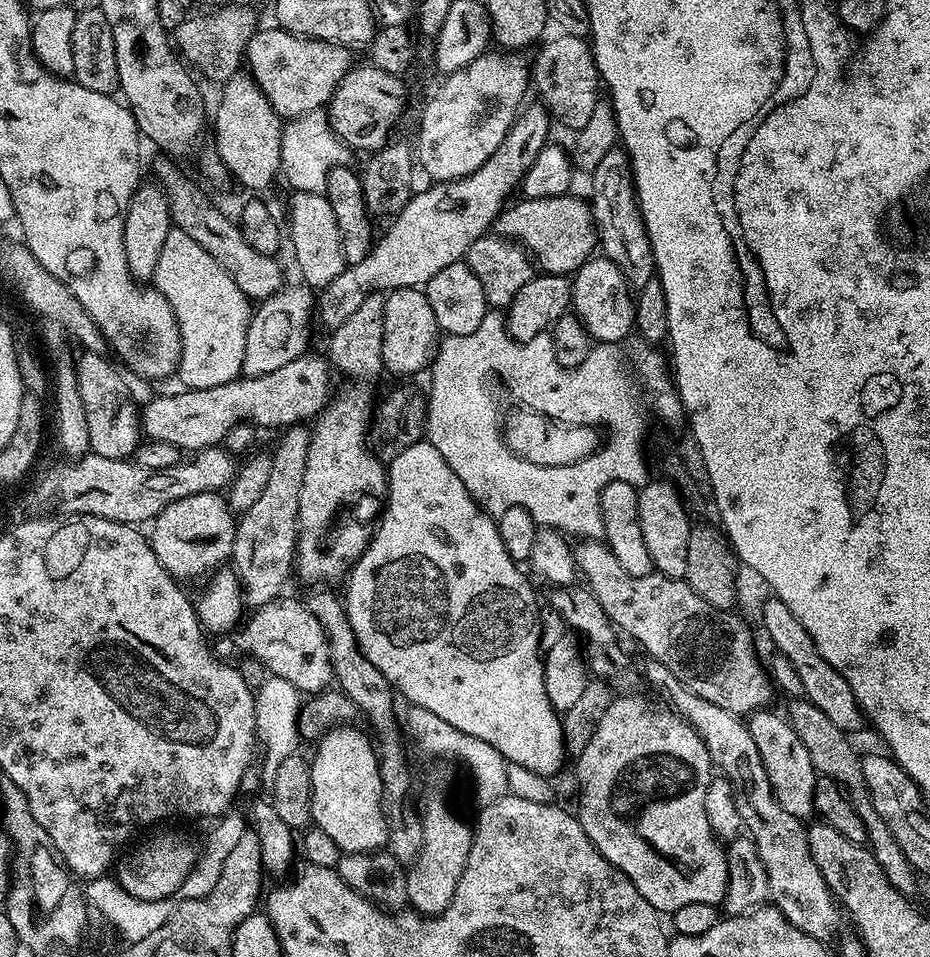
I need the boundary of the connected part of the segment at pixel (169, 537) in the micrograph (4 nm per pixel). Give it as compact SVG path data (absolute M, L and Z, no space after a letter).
M220 492L190 494L170 502L151 521L150 543L158 562L178 582L207 577L229 563L238 520Z

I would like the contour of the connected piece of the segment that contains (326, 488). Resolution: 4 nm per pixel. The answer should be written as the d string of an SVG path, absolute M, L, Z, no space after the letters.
M375 292L374 294L370 294L366 298L366 302L362 302L362 306L358 306L358 310L354 310L354 314L350 314L350 318L346 318L346 322L342 322L342 326L338 326L337 328L331 329L330 336L332 336L332 341L328 344L328 352L327 355L330 357L330 364L333 369L337 373L340 372L344 376L349 376L350 379L356 380L353 382L353 384L348 384L345 386L344 389L341 390L340 393L337 391L335 395L329 399L328 403L325 404L324 409L320 412L320 415L315 417L314 420L314 427L312 428L312 437L310 438L310 446L308 447L308 453L306 454L306 478L302 478L302 494L300 495L300 501L298 502L298 518L300 519L300 534L296 537L296 563L294 565L295 571L298 573L300 572L300 576L304 580L309 580L310 583L312 583L312 586L320 586L323 585L325 582L332 582L328 580L340 580L343 581L345 577L347 577L351 567L353 564L355 564L357 558L364 553L366 550L366 546L368 545L369 540L372 538L372 533L374 531L374 525L377 523L378 517L384 507L384 502L388 494L388 474L385 468L385 465L382 463L379 456L376 455L375 452L372 451L370 447L370 425L372 423L372 417L374 415L374 400L372 404L372 388L370 385L367 384L364 380L376 380L380 376L380 372L383 373L385 371L384 363L382 362L382 322L386 319L386 302L384 301L385 293L383 292Z

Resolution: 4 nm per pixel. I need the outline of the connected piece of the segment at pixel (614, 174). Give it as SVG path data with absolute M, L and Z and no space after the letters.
M615 146L590 173L591 194L588 194L592 217L595 220L597 241L601 253L623 270L629 285L636 290L646 285L656 274L649 234L636 200L631 159L621 147Z

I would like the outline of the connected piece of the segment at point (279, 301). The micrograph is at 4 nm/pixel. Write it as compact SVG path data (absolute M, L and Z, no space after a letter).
M297 285L282 286L253 309L247 326L246 354L243 356L242 370L244 376L261 377L262 374L270 374L307 353L310 326L314 324L316 296L309 286Z

